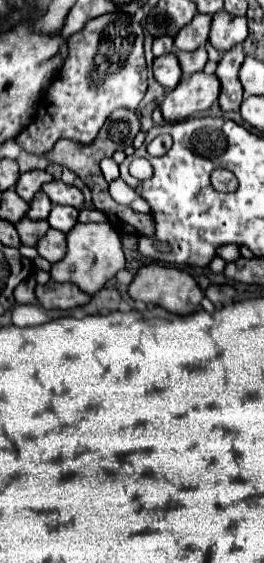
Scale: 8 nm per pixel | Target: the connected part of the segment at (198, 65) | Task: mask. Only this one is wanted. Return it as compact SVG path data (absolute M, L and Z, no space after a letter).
M199 47L197 51L191 51L191 53L185 53L185 51L177 51L177 57L179 57L179 63L181 63L181 69L183 69L183 75L193 75L197 71L203 71L205 63L207 63L207 51L205 47Z

